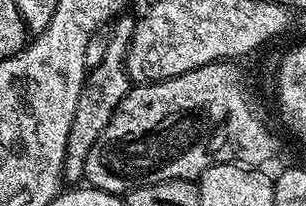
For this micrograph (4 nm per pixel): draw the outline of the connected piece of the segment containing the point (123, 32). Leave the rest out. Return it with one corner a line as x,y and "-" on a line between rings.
119,16
110,23
109,37
107,39
107,51
101,60
101,64
90,67
87,71
87,79
83,81
81,96
77,104
77,112
73,112
73,128
67,145
67,155
63,165
63,181
67,184
79,184
84,181
83,169
85,168
85,156
89,156
89,148
97,144
97,136
105,132
105,124
115,115
119,109
121,100
125,100
127,91
133,83
127,76
127,46
131,43
131,37
135,31
136,19

